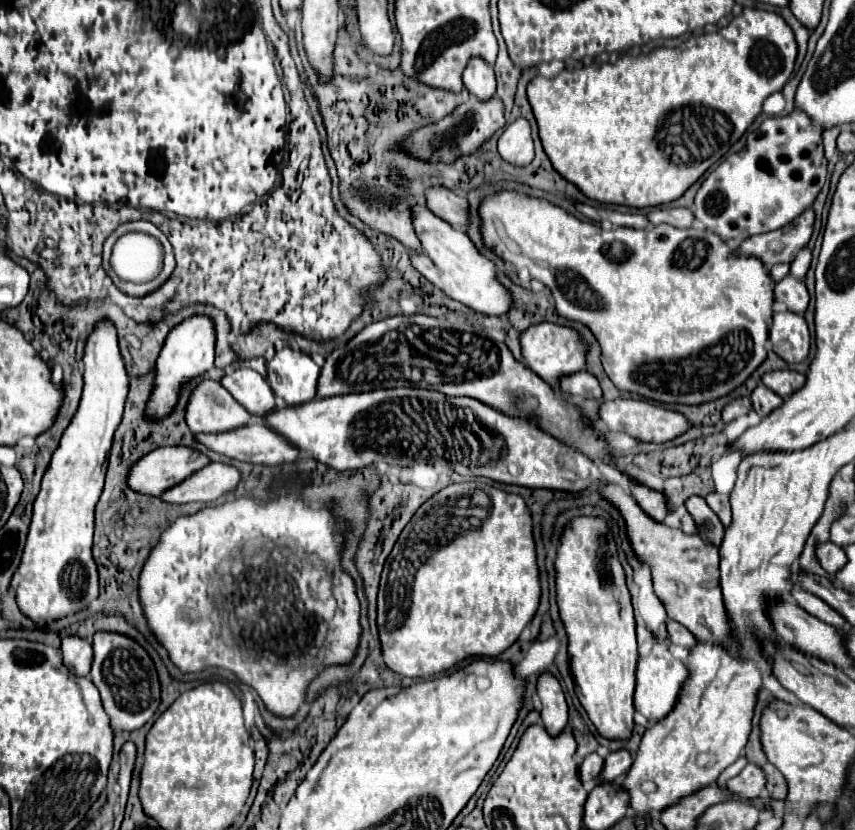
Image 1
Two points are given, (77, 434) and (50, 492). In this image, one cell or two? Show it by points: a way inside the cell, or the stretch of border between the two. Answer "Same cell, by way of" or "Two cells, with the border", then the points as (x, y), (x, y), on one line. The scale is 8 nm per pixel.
Same cell, by way of (58, 469)

